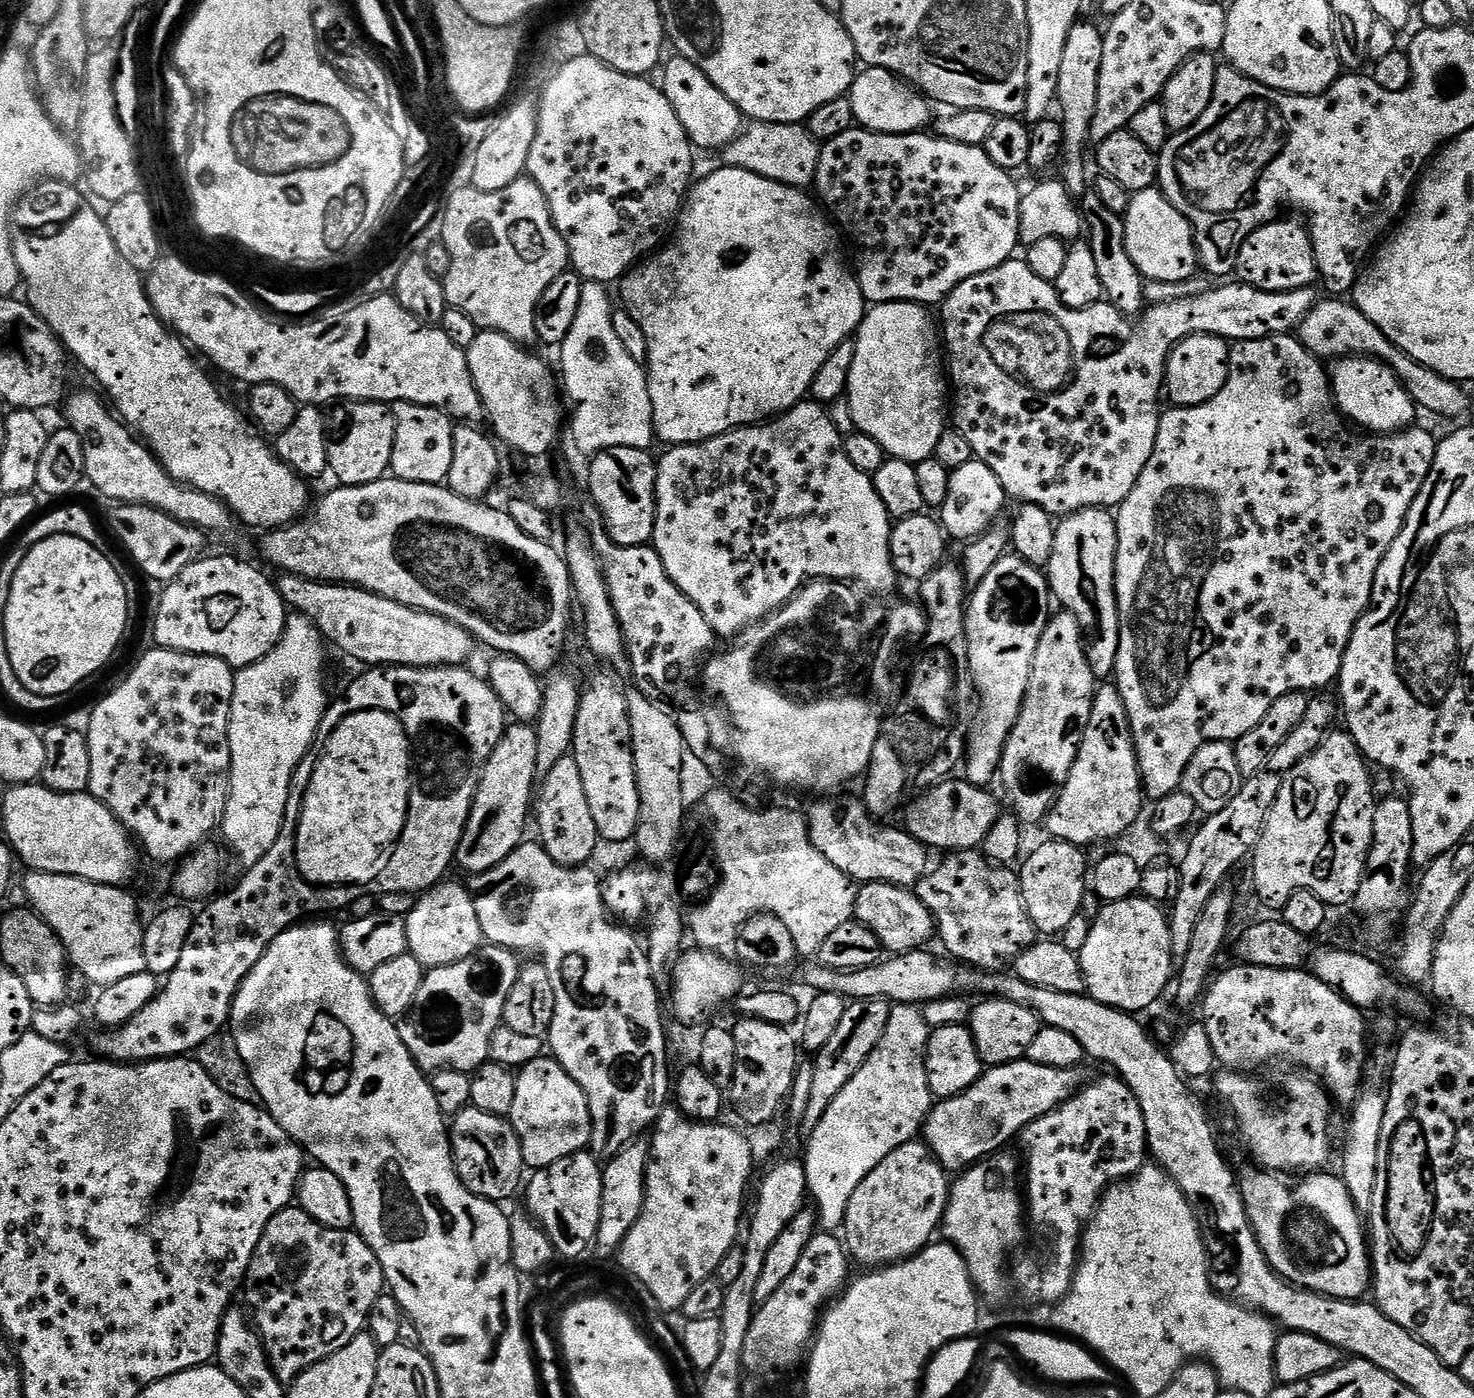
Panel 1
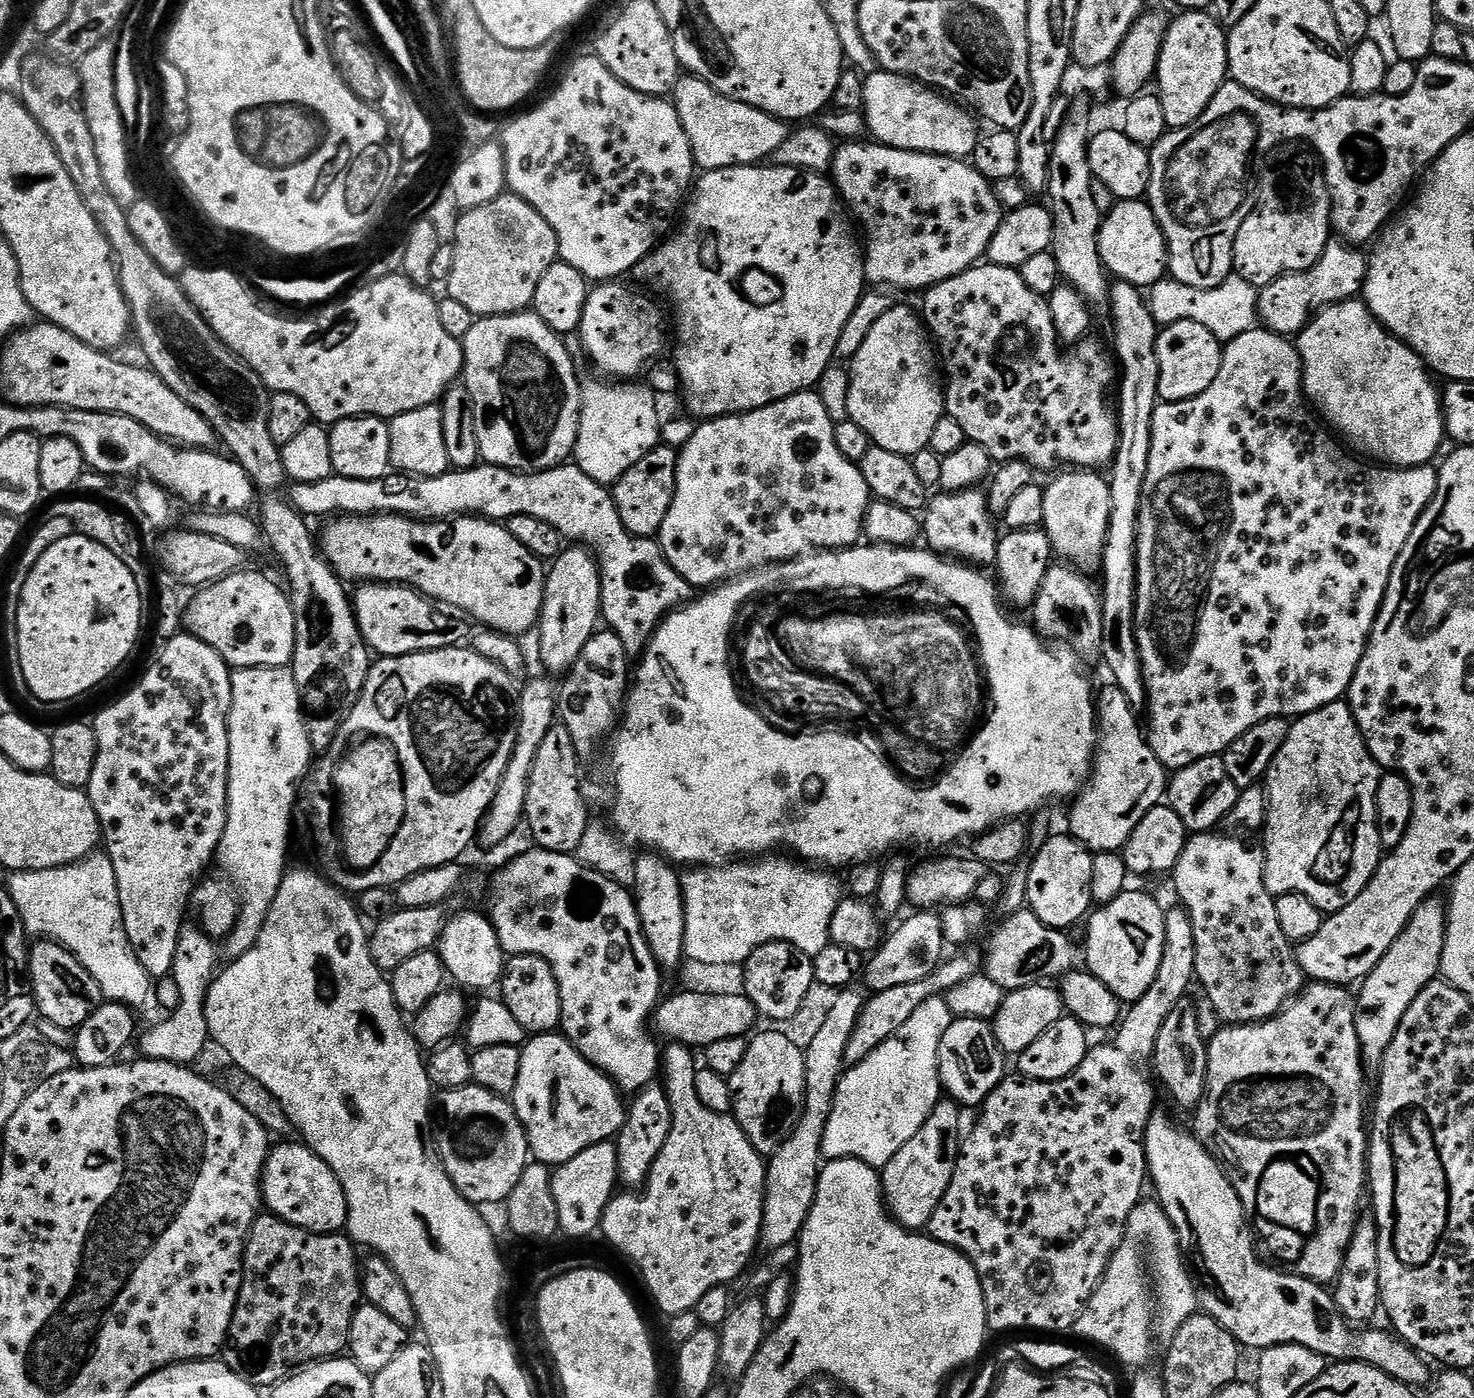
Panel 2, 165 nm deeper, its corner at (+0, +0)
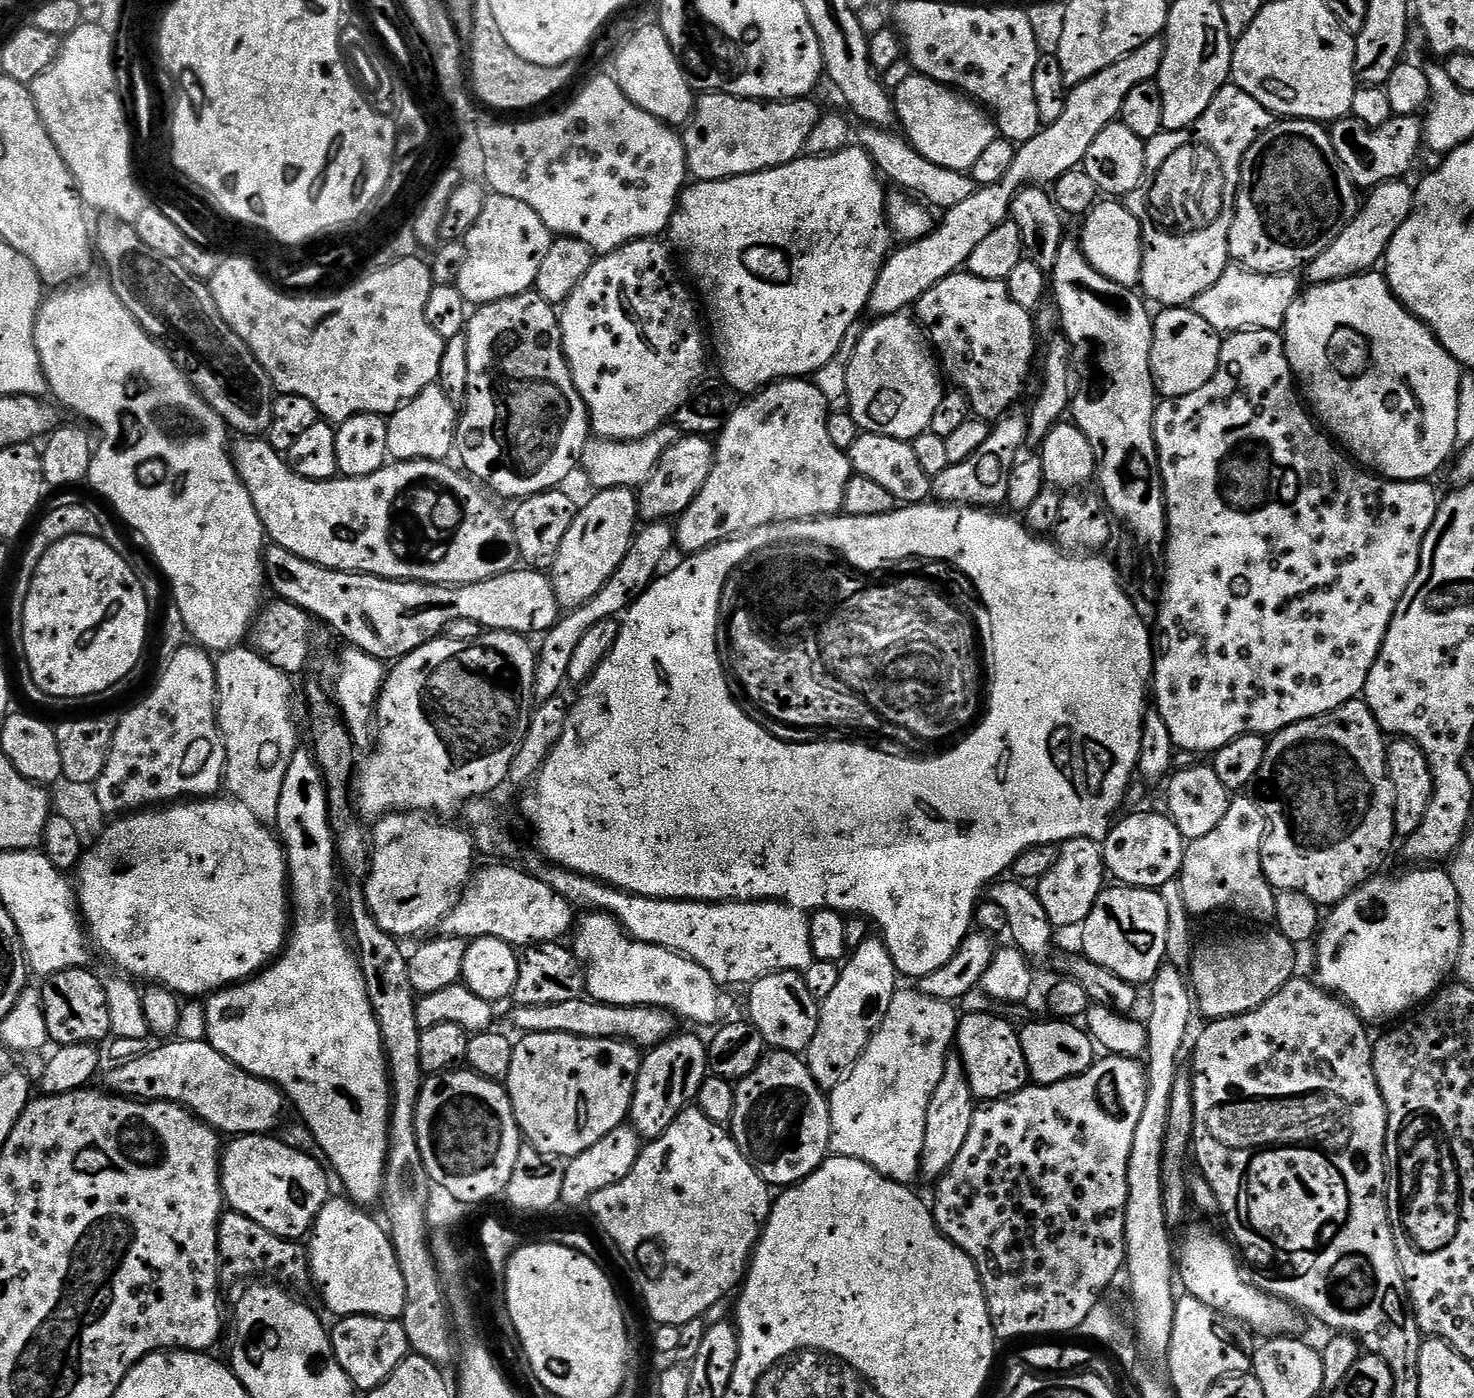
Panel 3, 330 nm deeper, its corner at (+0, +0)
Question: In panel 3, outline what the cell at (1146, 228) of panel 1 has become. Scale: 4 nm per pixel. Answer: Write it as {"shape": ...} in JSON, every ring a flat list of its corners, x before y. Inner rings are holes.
{"shape":[[1116,198,1101,199,1083,217,1082,224,1084,229,1078,233,1078,239,1090,266,1094,266,1098,274,1110,278,1110,282,1118,282,1123,288,1135,289,1142,274,1144,239,1140,233,1140,223,1134,214,1130,214,1127,203]]}

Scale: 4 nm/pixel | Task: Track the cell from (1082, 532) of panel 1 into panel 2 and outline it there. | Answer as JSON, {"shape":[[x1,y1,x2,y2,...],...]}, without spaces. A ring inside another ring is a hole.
{"shape":[[1064,470,1053,475,1044,488,1042,527,1048,533,1053,553,1085,574,1099,569,1110,526,1110,486,1100,476,1103,475,1096,470]]}

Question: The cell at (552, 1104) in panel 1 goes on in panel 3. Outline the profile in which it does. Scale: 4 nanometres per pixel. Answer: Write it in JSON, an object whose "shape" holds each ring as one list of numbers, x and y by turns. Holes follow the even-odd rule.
{"shape":[[574,1034,521,1035,514,1044,514,1062,506,1081,516,1121,523,1139,542,1154,571,1158,590,1150,598,1138,606,1138,610,1130,621,1127,629,1119,632,1095,642,1059,641,1049,626,1040,599,1040]]}

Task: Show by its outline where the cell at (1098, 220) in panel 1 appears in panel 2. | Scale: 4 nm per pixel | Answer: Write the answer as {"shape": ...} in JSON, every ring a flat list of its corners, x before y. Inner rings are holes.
{"shape":[[1116,280,1110,288,1110,309,1112,308,1112,336,1116,339,1116,352,1114,348,1114,356,1118,361,1118,392,1120,388,1120,408,1118,407,1118,423,1120,425,1120,438,1118,440,1118,450,1116,457,1110,465,1110,498,1112,505,1110,506,1110,526,1106,534,1106,546,1102,552,1102,562,1098,569,1099,583,1102,587,1099,589,1100,601,1102,602,1102,646,1100,652,1104,656,1104,664,1108,667,1108,672,1112,675,1111,683,1122,690,1122,694,1126,694,1126,702,1130,702,1130,706,1140,710,1147,705,1148,691,1144,685,1144,671,1142,670,1142,662,1140,661,1140,651,1138,650,1138,642,1136,641,1136,539,1138,538,1138,526,1140,525,1140,503,1142,502,1142,490,1146,486,1146,470,1150,470,1150,446,1152,445,1152,423,1154,422,1154,410,1160,400,1160,391,1158,390,1158,354,1156,353,1156,337,1158,335,1158,325,1156,319,1150,314,1148,309,1147,299,1142,295,1141,289,1135,288,1133,284,1127,284,1125,280]]}

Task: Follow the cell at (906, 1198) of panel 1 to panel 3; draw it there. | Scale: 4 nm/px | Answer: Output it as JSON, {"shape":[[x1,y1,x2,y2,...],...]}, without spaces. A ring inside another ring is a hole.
{"shape":[[949,1055,948,1061,944,1063,942,1078,930,1098,930,1110,926,1110,926,1138,920,1159,920,1176,923,1179,939,1181,944,1171,954,1162,954,1158,958,1158,962,1145,970,1135,970,1122,974,1122,977,1103,959,1055]]}

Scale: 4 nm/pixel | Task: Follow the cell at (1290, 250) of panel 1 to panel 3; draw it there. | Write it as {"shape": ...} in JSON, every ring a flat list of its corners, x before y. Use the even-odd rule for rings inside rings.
{"shape":[[1280,118,1246,150,1236,191,1234,222,1230,226,1228,255,1239,267,1266,274,1286,276,1299,273,1322,250,1326,250,1350,226,1362,207,1362,196,1346,166,1334,150,1329,129,1315,120]]}

